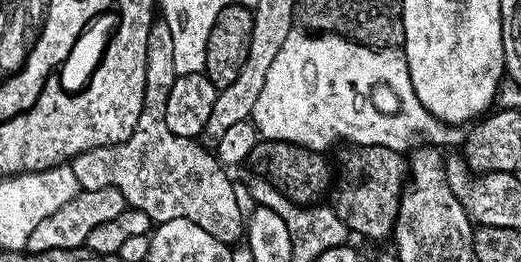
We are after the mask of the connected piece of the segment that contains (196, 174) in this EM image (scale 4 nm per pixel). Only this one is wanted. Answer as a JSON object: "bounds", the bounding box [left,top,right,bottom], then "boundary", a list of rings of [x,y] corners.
{"bounds":[69,18,245,245],"boundary":[[[156,18],[149,29],[149,41],[147,42],[147,60],[145,61],[145,101],[141,105],[141,117],[137,121],[137,129],[133,129],[133,133],[125,141],[121,141],[117,145],[109,145],[108,147],[98,147],[97,149],[89,149],[85,153],[75,156],[70,160],[69,165],[73,169],[73,177],[77,177],[80,188],[84,191],[92,191],[93,189],[105,189],[112,187],[117,189],[125,197],[128,208],[139,211],[142,215],[147,216],[152,224],[158,225],[165,221],[173,221],[174,219],[188,219],[197,225],[201,225],[201,229],[205,229],[205,233],[213,233],[213,237],[217,237],[217,241],[228,245],[235,245],[244,238],[245,235],[245,212],[237,205],[237,193],[235,192],[235,183],[230,179],[228,168],[219,162],[218,158],[210,150],[207,151],[202,147],[202,142],[186,139],[185,137],[177,137],[173,133],[173,129],[169,129],[169,125],[165,125],[165,105],[169,101],[169,93],[173,89],[173,81],[177,78],[175,74],[175,66],[173,65],[173,37],[169,34],[169,25],[162,19]]]}

